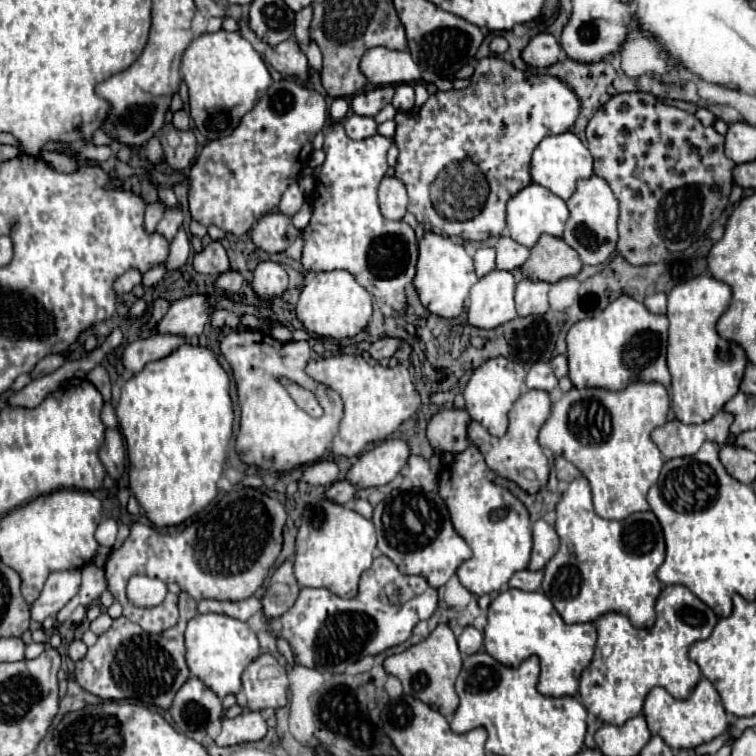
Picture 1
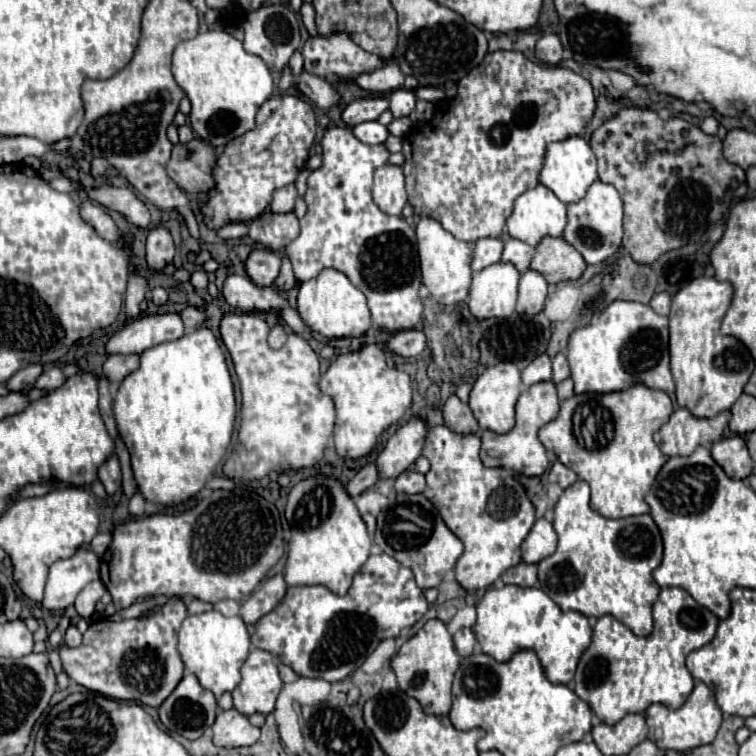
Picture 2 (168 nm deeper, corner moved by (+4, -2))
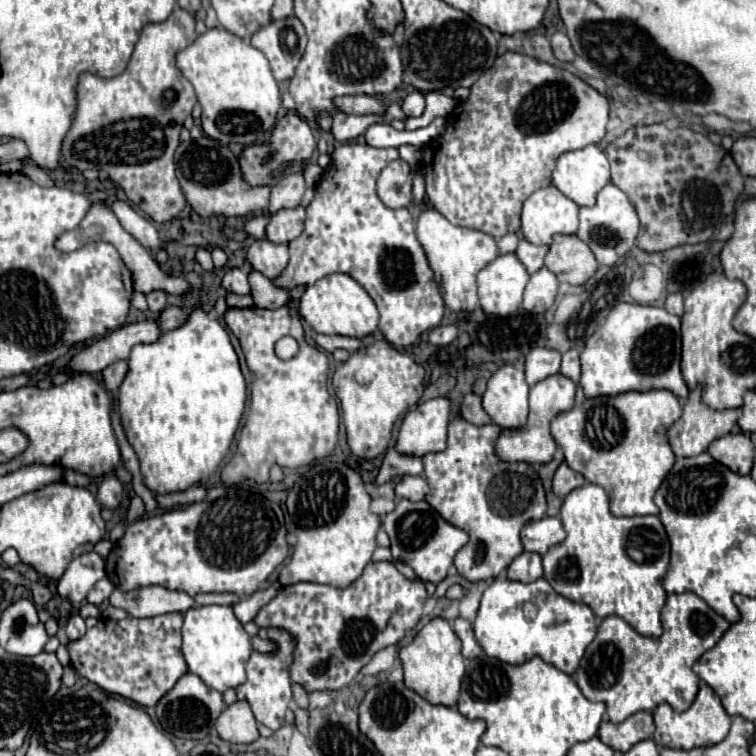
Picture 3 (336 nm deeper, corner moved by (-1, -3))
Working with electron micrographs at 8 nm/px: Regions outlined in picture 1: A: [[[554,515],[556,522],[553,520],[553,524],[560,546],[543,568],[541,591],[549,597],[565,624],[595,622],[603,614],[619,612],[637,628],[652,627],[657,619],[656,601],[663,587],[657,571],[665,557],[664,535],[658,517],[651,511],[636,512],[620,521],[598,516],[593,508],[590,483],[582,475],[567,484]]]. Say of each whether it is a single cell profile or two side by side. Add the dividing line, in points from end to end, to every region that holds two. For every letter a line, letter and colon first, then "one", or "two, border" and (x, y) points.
A: one

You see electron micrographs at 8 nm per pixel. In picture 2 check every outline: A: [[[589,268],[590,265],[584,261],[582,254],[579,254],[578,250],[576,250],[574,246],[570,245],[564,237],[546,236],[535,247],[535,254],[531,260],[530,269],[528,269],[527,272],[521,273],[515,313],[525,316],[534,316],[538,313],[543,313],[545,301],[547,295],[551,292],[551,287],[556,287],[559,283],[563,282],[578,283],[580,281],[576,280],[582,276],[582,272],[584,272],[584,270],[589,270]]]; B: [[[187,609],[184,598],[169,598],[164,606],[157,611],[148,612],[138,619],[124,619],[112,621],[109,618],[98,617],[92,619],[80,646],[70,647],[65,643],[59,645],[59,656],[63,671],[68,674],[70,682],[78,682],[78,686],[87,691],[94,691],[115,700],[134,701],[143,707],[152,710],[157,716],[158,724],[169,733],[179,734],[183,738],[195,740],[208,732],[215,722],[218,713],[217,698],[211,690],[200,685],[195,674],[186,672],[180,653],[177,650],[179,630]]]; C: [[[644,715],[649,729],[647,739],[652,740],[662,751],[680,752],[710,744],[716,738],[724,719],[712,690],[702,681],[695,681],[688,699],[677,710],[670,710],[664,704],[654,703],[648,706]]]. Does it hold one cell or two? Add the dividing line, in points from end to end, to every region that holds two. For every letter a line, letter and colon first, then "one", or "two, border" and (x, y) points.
A: two, border (530, 269), (535, 269), (541, 273), (551, 286)
B: two, border (185, 671), (179, 682), (155, 711)
C: one

